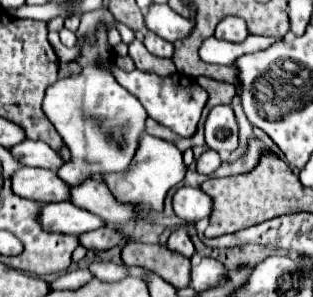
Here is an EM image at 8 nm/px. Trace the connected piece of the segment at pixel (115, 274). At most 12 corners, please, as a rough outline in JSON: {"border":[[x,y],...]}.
{"border":[[97,261],[89,269],[101,281],[129,277],[125,265]]}

